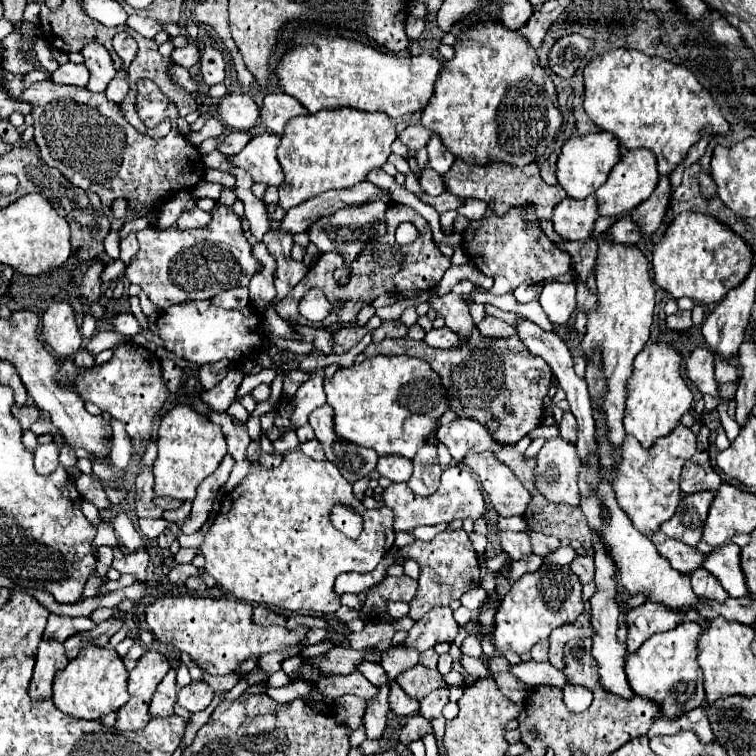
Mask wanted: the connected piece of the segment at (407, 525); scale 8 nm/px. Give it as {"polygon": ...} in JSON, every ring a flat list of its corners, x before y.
{"polygon":[[451,465,443,471,441,475,441,485,439,489,429,495,421,497,409,489,407,483,391,483,387,489,383,489,381,495,383,503,395,513,395,531,407,531,411,533,419,525,439,525,439,523,451,523,455,519,489,519,487,505,483,499,483,491,475,479,475,475,461,467,461,465]]}

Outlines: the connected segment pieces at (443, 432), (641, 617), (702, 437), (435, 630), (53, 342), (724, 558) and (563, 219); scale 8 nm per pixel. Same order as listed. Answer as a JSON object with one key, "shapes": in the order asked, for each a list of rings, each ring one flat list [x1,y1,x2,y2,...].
{"shapes":[[[455,419,447,425,441,425,437,429,437,437,441,443,449,447,453,459,457,461,461,461,469,449,477,449,477,451,491,449,495,454,503,449,502,445,495,443,489,437,487,429,473,419]],[[621,603,619,609,627,621,625,643,629,653,637,651,653,633,669,631,681,623,681,615,675,611,665,611,665,607,659,607,659,603,645,603,631,609]],[[703,425,697,435,697,453,685,463,681,473,681,491,699,493,699,491,717,491,721,485,719,473,709,463,709,427]],[[435,607,423,619,415,621,411,631,407,633,407,639,401,643,401,647,425,651,443,641,451,643,457,637,457,633,459,633,459,625,453,619,453,609]],[[57,301,57,305,51,305,51,309,43,313,41,333,59,357,71,357,81,347,81,333,71,301]],[[727,543,711,551,703,567,719,579,719,583,731,597,743,597,749,593,745,575,741,571,741,547,739,545]],[[589,195,587,199,571,199,565,197,561,203,557,203,557,207,553,209,553,225,555,231,569,239,587,239,593,231,593,223,597,219,597,205,595,205,595,195]]]}

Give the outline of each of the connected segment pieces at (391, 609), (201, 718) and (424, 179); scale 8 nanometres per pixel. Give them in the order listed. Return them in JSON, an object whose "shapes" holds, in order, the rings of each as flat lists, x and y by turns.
{"shapes":[[[389,602,387,604,386,612,394,619,403,618,405,616,408,616,409,604,404,602]],[[227,691,215,692,214,700,207,709,205,709,205,711,201,711,201,713,193,713,193,715,191,715,191,721,187,723,187,729,185,729,185,735,183,735,183,745,181,745,181,749,185,749,185,747,189,747,189,745,191,745,191,741,193,741,193,737,195,737,195,733,197,733,197,731,199,731,199,729,209,721,209,717,211,717,213,709,219,705,226,693]],[[427,167,427,169,423,171,419,183,421,183,421,189,423,189,425,193,429,193,429,195,441,195,441,193,445,191,441,175,437,175,431,167]]]}

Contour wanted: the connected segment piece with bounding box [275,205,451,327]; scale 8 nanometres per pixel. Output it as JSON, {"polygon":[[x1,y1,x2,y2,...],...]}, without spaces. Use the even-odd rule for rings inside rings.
{"polygon":[[391,205,389,211,385,213,387,217,387,235,381,237,377,243,369,243,369,247,365,247,365,255,361,255,361,259,355,259,349,267,351,267,351,277,349,283,345,287,337,287,335,279,333,279,333,271,337,267,343,267,345,261,341,255,337,253,323,253,317,263,309,269,309,273,301,279,301,283,285,297,277,303,277,313,285,319,285,321,295,321,299,325,305,325,305,319,299,315,299,301,301,297,307,293,307,289,311,287,321,287,327,295,327,299,333,303,331,313,327,315,327,319,323,319,319,323,319,327,329,327,329,325,353,325,357,319,357,313,369,305,375,297,389,293,389,295,403,295,409,291,433,291,437,287,437,283,441,281,443,273,451,267,451,261,439,251,439,247,433,241,431,235,431,227,429,223,411,207,407,205],[401,221,409,221,417,227,419,231,419,239,411,245,397,245,395,241,395,229]]}

